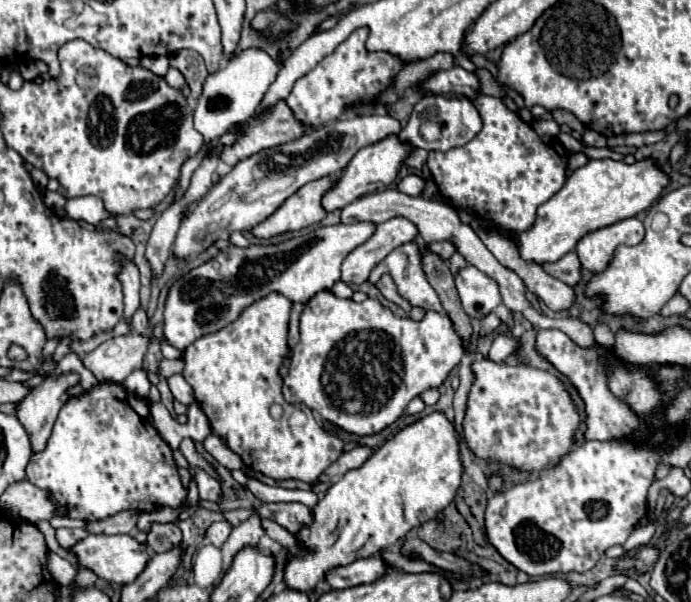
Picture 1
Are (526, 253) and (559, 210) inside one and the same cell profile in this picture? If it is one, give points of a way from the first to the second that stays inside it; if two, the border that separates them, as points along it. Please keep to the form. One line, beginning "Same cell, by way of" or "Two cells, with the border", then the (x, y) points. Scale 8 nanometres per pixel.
Same cell, by way of (549, 234)

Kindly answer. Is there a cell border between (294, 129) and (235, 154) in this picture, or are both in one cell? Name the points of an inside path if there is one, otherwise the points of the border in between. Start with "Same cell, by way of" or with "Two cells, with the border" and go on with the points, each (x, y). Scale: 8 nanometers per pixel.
Same cell, by way of (282, 137)

